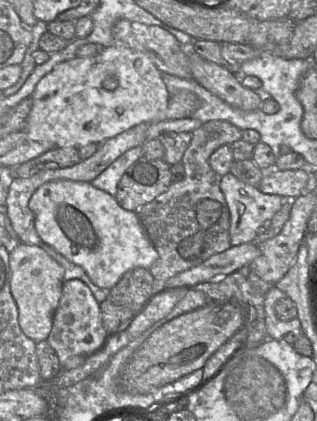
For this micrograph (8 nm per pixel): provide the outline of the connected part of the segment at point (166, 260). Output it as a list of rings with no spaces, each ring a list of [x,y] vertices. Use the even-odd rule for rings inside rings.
[[[212,120],[193,130],[191,135],[191,142],[181,160],[185,170],[184,178],[180,181],[172,182],[164,193],[135,211],[158,253],[157,260],[149,268],[153,279],[157,281],[166,281],[184,270],[201,264],[212,255],[223,252],[231,246],[229,233],[230,213],[220,187],[221,176],[212,170],[209,158],[220,146],[231,145],[240,140],[242,138],[242,130],[227,121]]]

